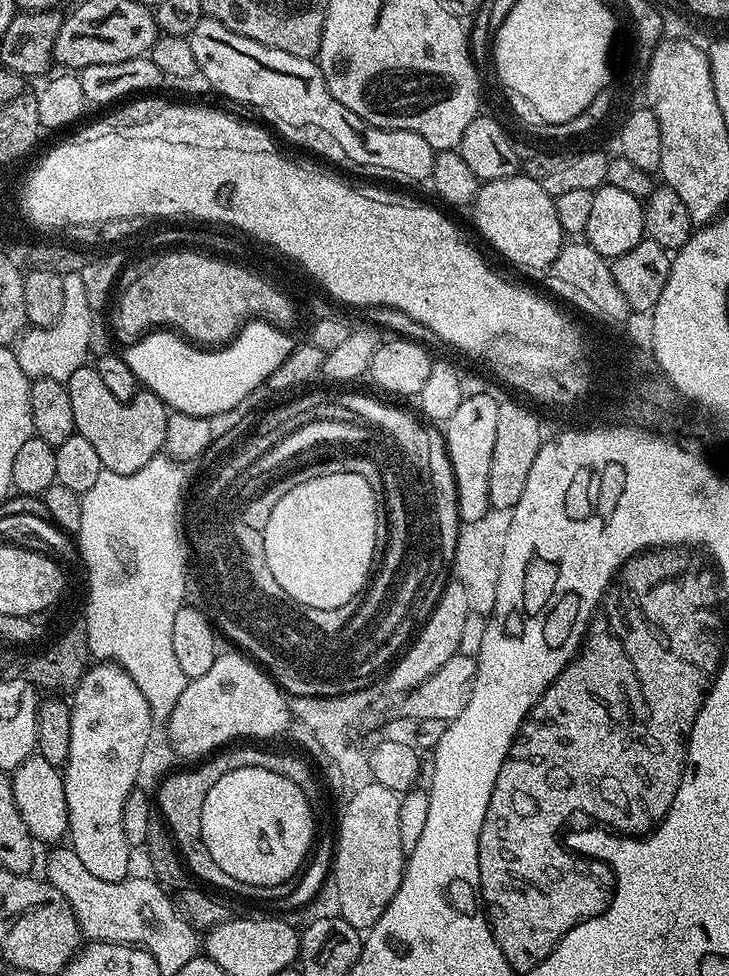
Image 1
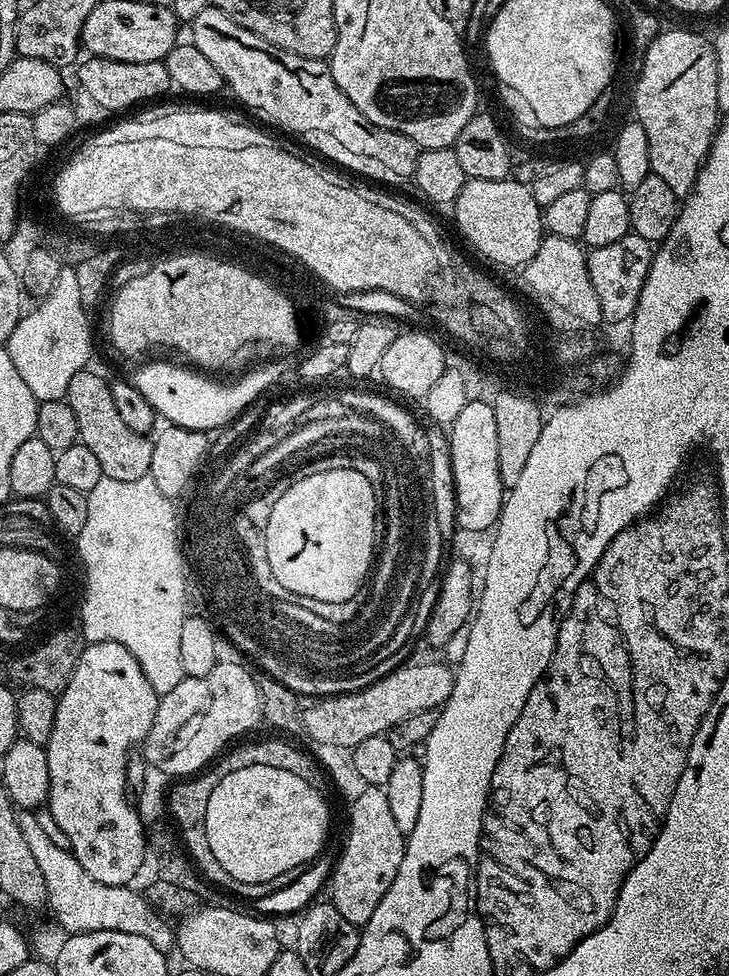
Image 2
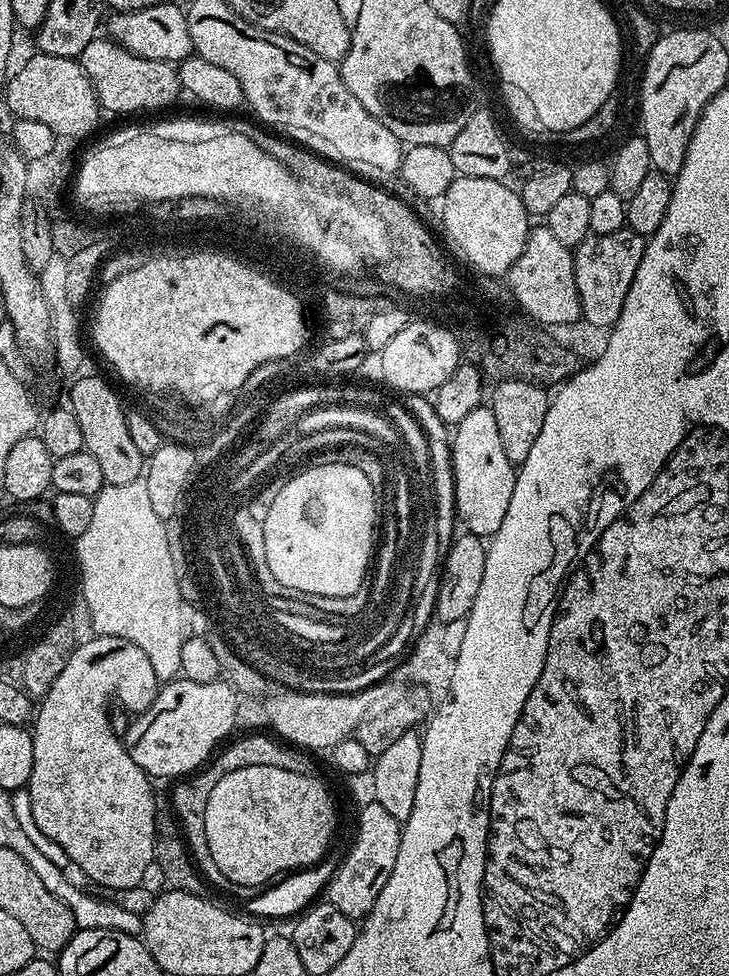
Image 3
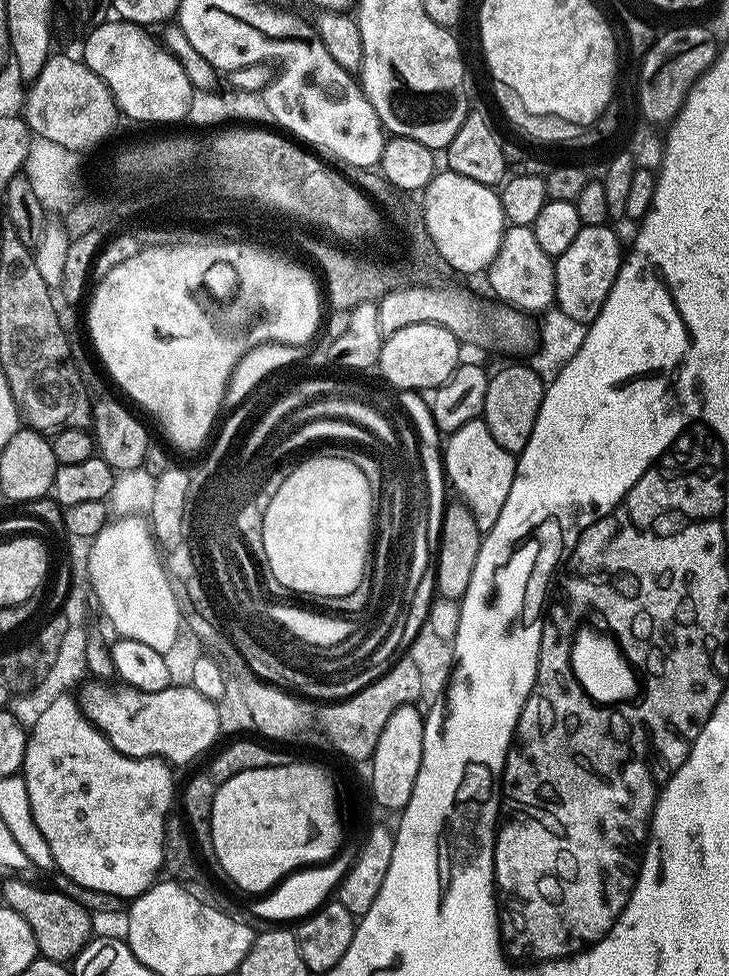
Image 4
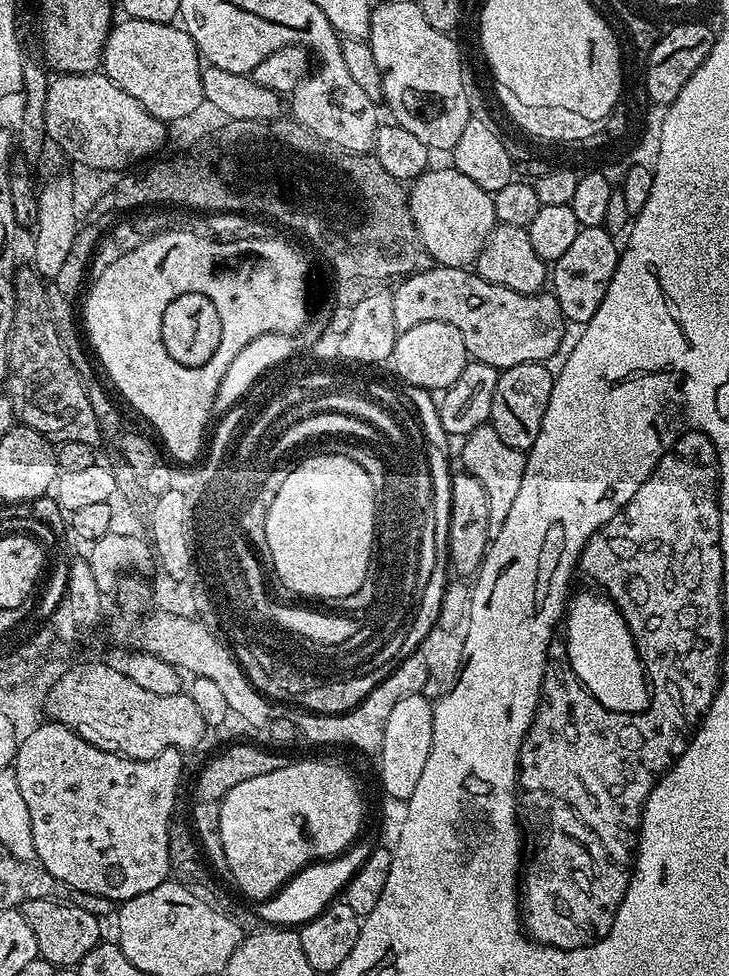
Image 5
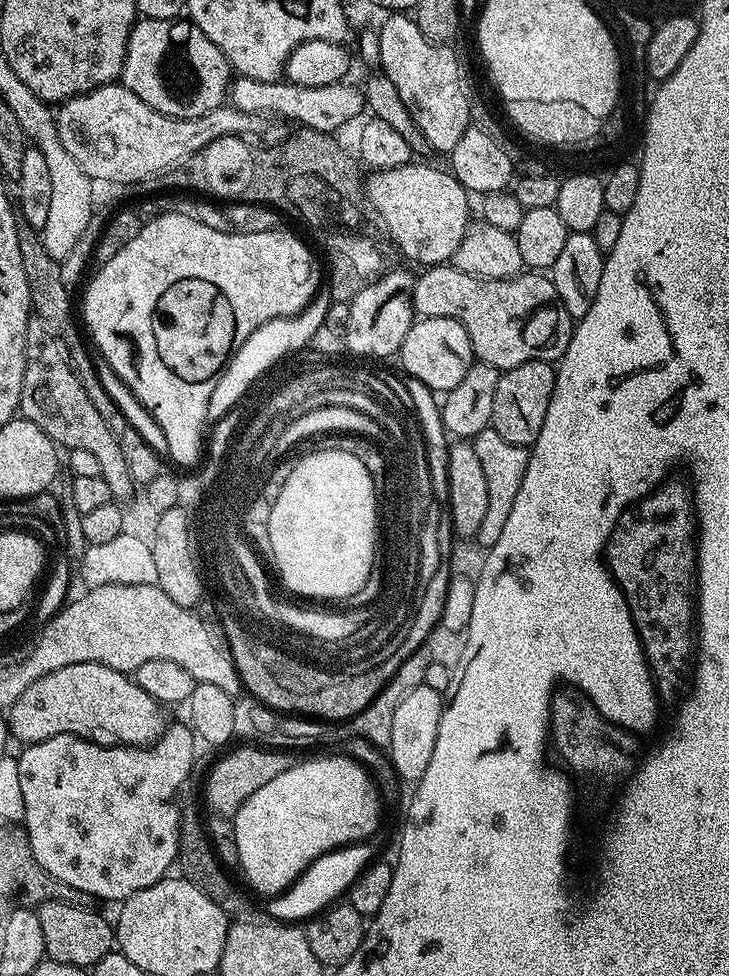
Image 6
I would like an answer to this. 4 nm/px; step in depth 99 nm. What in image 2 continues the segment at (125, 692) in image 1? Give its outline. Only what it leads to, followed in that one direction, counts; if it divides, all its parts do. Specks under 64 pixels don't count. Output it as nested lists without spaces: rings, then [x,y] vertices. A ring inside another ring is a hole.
[[[98,642],[97,644],[88,644],[84,652],[78,658],[77,665],[74,666],[73,676],[69,680],[69,684],[59,693],[56,702],[56,713],[54,714],[53,729],[50,730],[49,740],[46,745],[48,753],[48,769],[50,770],[50,790],[48,791],[48,803],[46,811],[52,815],[55,831],[61,832],[68,839],[68,848],[73,858],[75,858],[82,870],[86,874],[90,874],[90,878],[94,878],[98,882],[102,882],[106,886],[114,886],[122,888],[133,883],[132,879],[136,876],[136,871],[146,864],[146,843],[144,835],[144,821],[140,819],[137,809],[134,807],[133,801],[128,801],[130,789],[128,787],[128,758],[133,751],[132,748],[141,743],[145,734],[150,730],[150,726],[154,722],[154,714],[160,705],[160,697],[157,696],[154,686],[150,686],[150,682],[146,682],[146,678],[142,674],[142,666],[138,666],[138,662],[134,658],[134,654],[130,654],[130,650],[126,650],[126,646],[118,646],[118,642]]]

